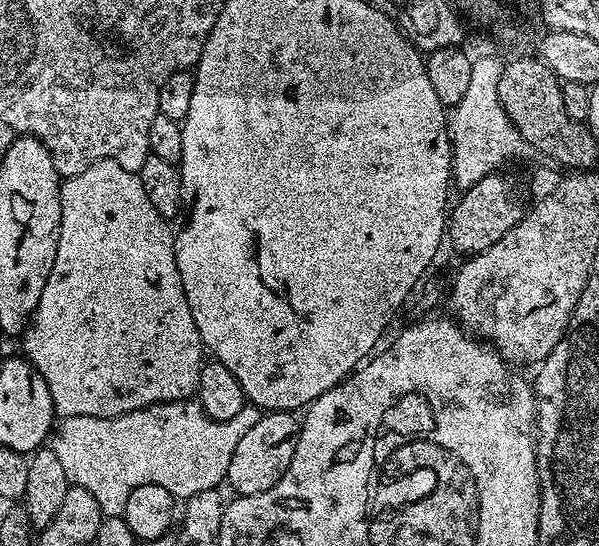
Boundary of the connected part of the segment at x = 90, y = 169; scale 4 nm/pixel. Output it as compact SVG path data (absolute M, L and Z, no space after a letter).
M101 159L88 165L80 173L69 176L63 182L60 201L62 220L56 261L52 261L52 273L48 281L44 281L44 293L40 293L40 301L30 314L30 322L20 336L21 354L42 374L44 381L48 381L48 393L52 393L55 416L62 419L68 417L111 419L129 411L150 407L153 403L191 398L198 390L200 369L204 362L202 338L196 329L196 321L192 321L192 309L188 309L188 297L184 297L184 285L180 285L180 269L176 269L174 252L175 232L172 227L170 231L171 224L156 210L152 201L148 201L148 193L144 193L141 174L124 169L124 165L120 165L115 159Z

